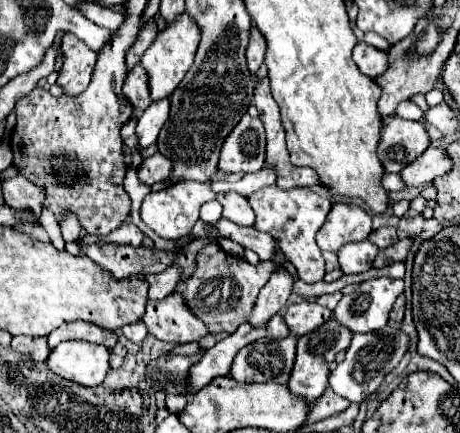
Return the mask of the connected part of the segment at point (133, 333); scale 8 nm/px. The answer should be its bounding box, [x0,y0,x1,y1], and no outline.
[123,322,149,344]

